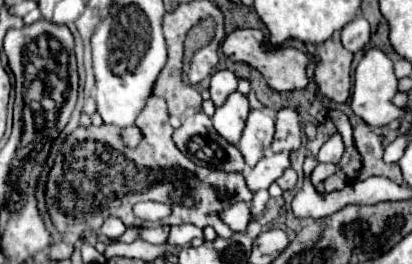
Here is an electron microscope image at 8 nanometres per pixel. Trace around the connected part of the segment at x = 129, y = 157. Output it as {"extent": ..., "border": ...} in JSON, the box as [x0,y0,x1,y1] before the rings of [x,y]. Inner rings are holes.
{"extent":[47,97,253,237],"border":[[[151,97],[137,117],[143,139],[135,149],[123,143],[121,129],[115,125],[101,127],[79,127],[65,141],[57,165],[49,173],[47,183],[47,209],[59,233],[83,235],[89,229],[89,219],[93,217],[119,217],[127,227],[157,227],[157,225],[183,225],[191,223],[197,227],[211,225],[217,235],[229,237],[233,231],[217,217],[217,211],[227,209],[237,201],[249,203],[253,191],[249,191],[241,173],[227,173],[217,169],[207,169],[191,163],[171,141],[173,127],[169,125],[167,103],[163,97]],[[83,155],[83,159],[79,157]],[[111,193],[129,193],[123,197],[113,197]],[[137,201],[161,201],[169,203],[173,213],[157,223],[141,221],[133,215],[131,207]]]}

